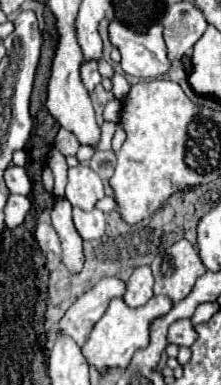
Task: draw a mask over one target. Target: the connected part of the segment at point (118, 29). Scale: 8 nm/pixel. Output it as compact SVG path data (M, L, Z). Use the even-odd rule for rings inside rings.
M163 16L153 22L153 32L133 32L119 22L109 26L111 44L121 50L121 68L135 78L159 78L171 70L163 38Z

